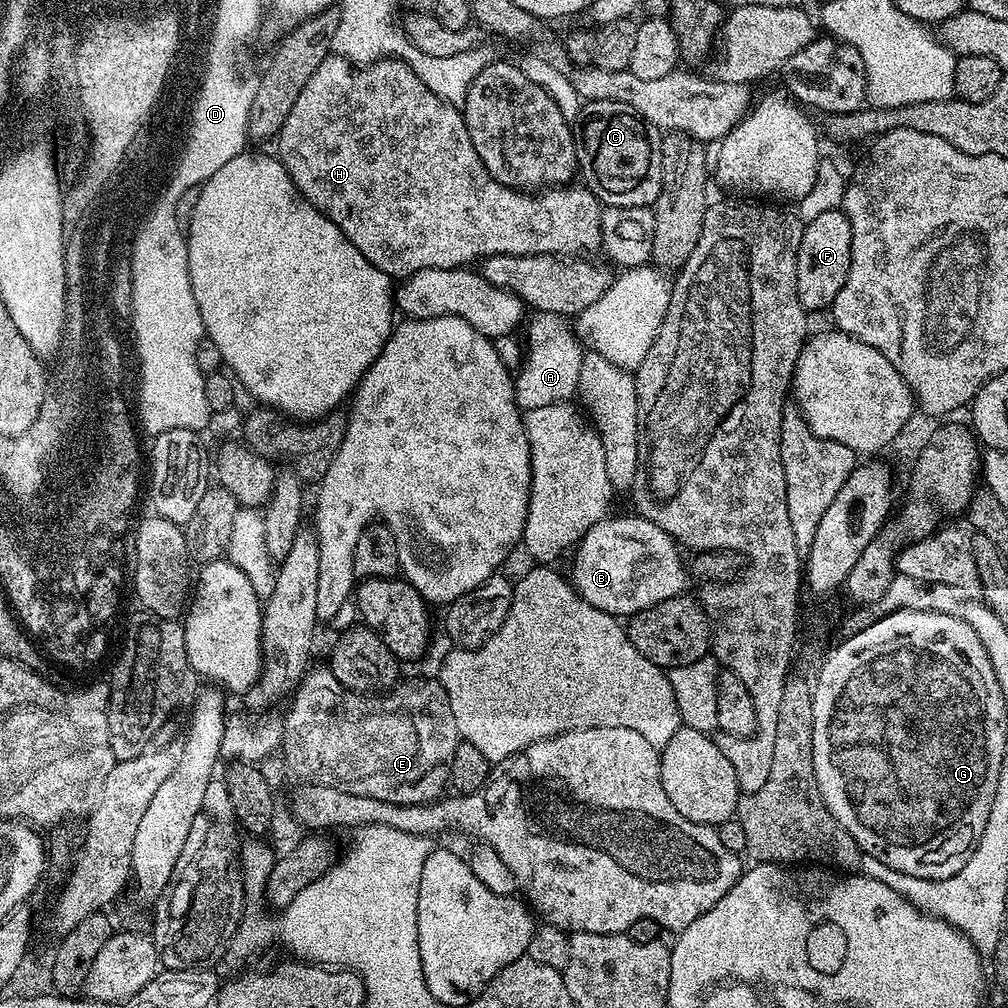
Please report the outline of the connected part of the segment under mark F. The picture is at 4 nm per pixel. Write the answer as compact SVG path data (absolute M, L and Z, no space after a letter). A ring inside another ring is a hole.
M840 208L826 210L826 214L818 214L818 218L804 224L802 242L798 246L796 265L798 266L798 302L802 302L805 312L815 314L831 309L834 298L838 298L838 290L846 286L846 274L850 274L850 222L848 216Z

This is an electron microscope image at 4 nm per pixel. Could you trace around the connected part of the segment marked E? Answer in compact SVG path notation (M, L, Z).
M324 666L324 668L316 669L313 667L305 672L303 679L300 680L291 695L291 698L293 697L292 706L288 714L283 717L282 753L284 752L284 760L288 763L289 770L297 776L295 779L306 784L334 786L334 790L346 790L346 794L362 794L366 798L378 798L382 802L394 802L395 804L430 804L434 800L441 799L449 787L448 771L450 762L454 762L454 750L458 743L454 714L450 714L450 702L446 698L446 690L440 685L439 679L406 680L397 683L395 688L383 694L361 694L342 687L338 678L334 678L331 667Z

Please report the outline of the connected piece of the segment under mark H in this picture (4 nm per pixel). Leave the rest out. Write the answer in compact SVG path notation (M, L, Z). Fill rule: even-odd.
M329 54L322 62L322 66L318 66L318 70L314 70L314 74L310 74L310 82L306 82L306 86L302 86L302 94L298 94L298 102L294 102L294 106L290 106L290 114L286 118L286 122L282 126L278 137L278 145L279 144L280 152L278 151L278 158L282 162L284 169L290 174L290 178L294 182L296 189L298 189L319 212L326 214L326 218L330 218L330 222L334 222L334 226L338 226L338 230L342 230L342 234L346 234L346 238L350 238L350 242L353 246L355 246L369 262L374 266L378 266L378 270L382 270L385 274L393 278L407 278L413 276L416 272L430 270L431 268L462 268L472 266L477 262L483 261L486 256L559 256L561 258L580 258L585 254L592 254L588 252L599 253L602 248L602 205L600 201L596 199L596 195L594 195L587 186L579 186L580 188L572 188L573 186L549 186L533 194L528 190L513 190L506 187L505 184L499 184L490 174L490 170L486 170L482 158L478 158L478 150L474 150L474 142L470 142L470 130L466 130L463 111L461 111L457 105L448 104L442 98L438 98L434 95L422 82L422 78L418 78L418 74L414 74L412 67L404 60L389 58L387 60L376 60L372 64L357 66L345 60L344 57L339 54Z

